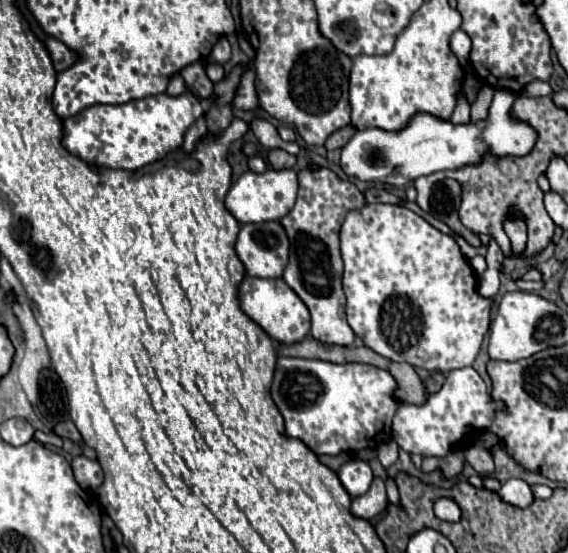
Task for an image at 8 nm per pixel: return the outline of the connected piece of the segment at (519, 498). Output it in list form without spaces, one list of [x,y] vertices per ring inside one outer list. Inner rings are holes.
[[[510,479],[510,481],[506,481],[506,483],[500,487],[498,495],[500,495],[506,503],[510,503],[510,505],[514,505],[514,507],[528,507],[528,505],[534,501],[534,495],[532,495],[528,483],[526,483],[526,481],[520,481],[520,479]]]

